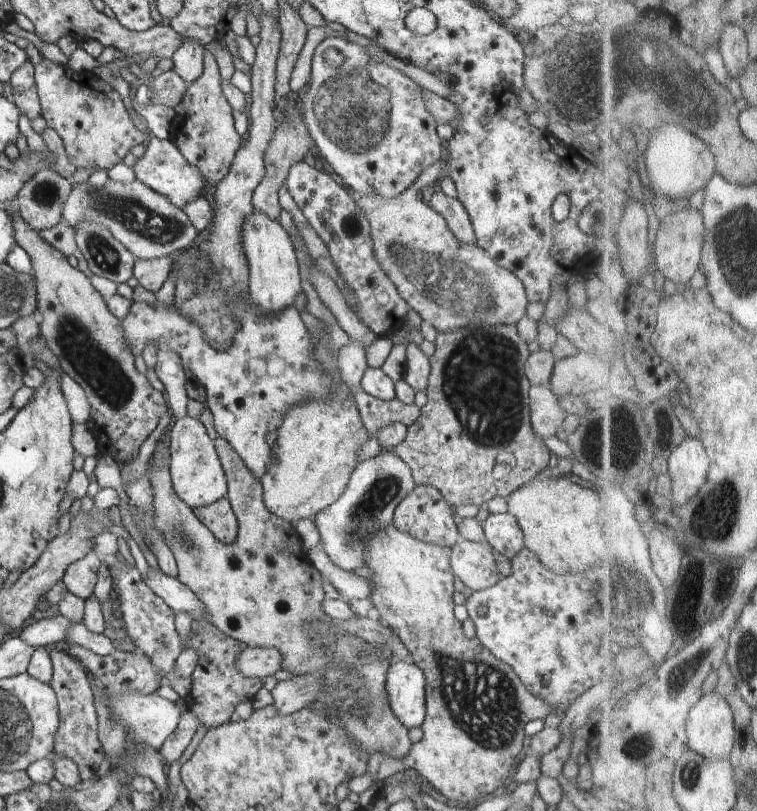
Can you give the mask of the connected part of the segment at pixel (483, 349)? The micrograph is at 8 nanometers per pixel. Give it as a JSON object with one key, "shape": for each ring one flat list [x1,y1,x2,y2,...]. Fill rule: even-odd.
{"shape":[[481,323,480,326,460,326,460,328,456,328,456,330,450,330,450,332,438,332,438,336,433,343,435,344,435,352,429,357,431,372,426,390,428,402,426,406,421,408,420,417,416,420,416,423,413,423,407,428,404,442,400,442,398,446,391,450,394,454,398,454,400,459,404,458,404,463,410,468,415,482,434,486,448,505,455,506,463,502,464,506,467,504,474,505,483,510,483,506,486,506,494,497,501,496,508,498,512,492,524,486,525,483,529,483,538,475,540,468,548,467,549,460,552,458,549,449,540,446,540,442,543,440,542,437,538,440,538,450,536,450,536,434,531,428,528,404,529,387,531,385,525,376,525,366,530,354,529,349,526,342,520,338,516,324,490,325,489,323]]}

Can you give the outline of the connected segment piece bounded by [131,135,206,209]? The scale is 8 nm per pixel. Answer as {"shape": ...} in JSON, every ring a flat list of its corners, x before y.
{"shape":[[149,136,149,143,146,144,146,152,142,158,138,158,131,167,136,176,136,180,154,190,157,194,162,194,168,198,174,206,182,209,188,202,196,200,205,190,204,176,196,166,188,164,177,150,172,141,159,140,156,136]]}

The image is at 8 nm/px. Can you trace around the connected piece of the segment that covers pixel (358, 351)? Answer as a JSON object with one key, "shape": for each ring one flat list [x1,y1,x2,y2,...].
{"shape":[[350,338,350,342,339,350,337,367,341,380,350,388,350,392,354,394,354,390,360,390,361,379,367,368,364,346]]}

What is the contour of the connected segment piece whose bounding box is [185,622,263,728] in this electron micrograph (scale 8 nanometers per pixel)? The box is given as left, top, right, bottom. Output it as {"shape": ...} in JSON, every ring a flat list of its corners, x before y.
{"shape":[[193,622,190,638,185,649,196,650,198,662,192,672,192,688,186,702,189,711,200,722,200,726,218,727,231,721,236,706,245,701,251,702,252,698,263,688,258,677,246,677,236,668,236,658,246,647,238,640,225,636,211,622]]}

